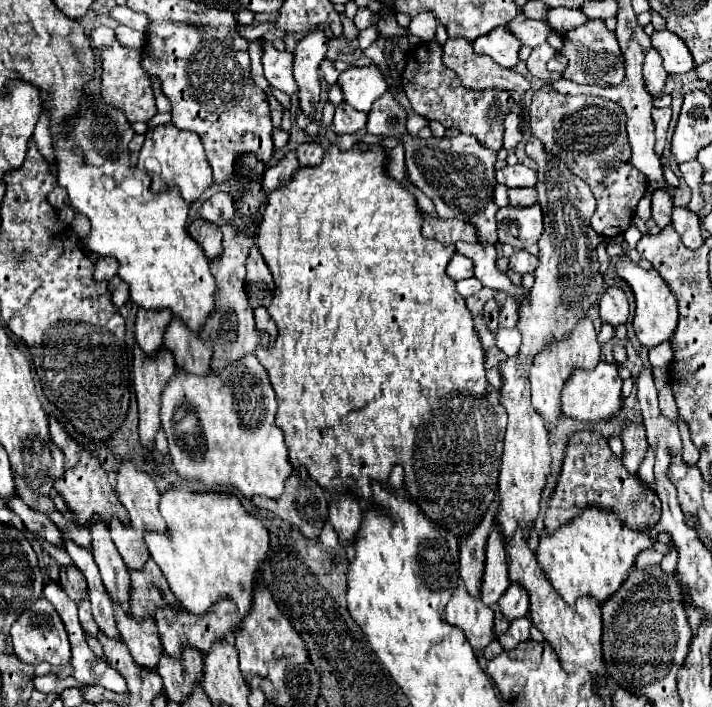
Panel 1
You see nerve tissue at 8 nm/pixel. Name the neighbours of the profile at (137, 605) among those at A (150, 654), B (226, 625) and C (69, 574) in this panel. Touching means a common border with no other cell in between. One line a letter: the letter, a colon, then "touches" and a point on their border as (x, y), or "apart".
A: touches (135, 617)
B: touches (157, 608)
C: apart

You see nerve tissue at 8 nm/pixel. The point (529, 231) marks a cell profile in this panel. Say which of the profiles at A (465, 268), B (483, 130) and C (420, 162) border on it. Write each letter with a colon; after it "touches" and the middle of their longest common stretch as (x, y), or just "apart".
A: apart
B: apart
C: touches (495, 226)

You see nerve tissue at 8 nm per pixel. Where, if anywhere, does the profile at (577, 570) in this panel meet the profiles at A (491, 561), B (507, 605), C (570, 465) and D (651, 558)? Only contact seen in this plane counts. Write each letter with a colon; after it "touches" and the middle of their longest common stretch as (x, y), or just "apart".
A: apart
B: apart
C: touches (601, 508)
D: touches (639, 554)

